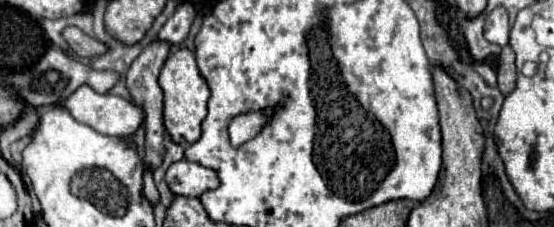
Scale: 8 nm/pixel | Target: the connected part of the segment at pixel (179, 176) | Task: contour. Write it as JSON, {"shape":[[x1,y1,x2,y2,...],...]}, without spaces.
{"shape":[[181,159,167,169,165,181,171,193,185,197,199,197,203,191,215,189,219,185,217,173,187,159]]}

